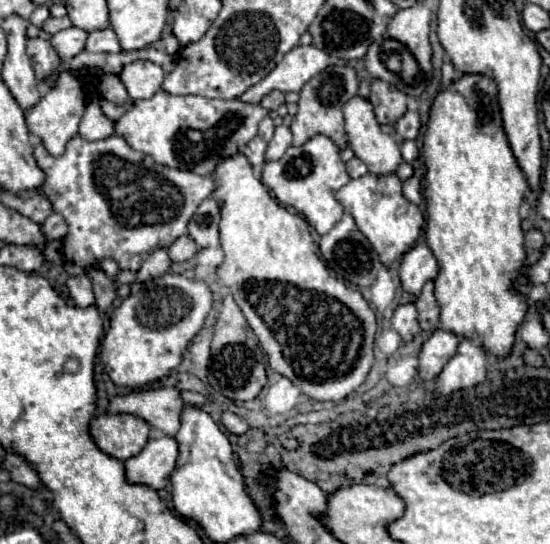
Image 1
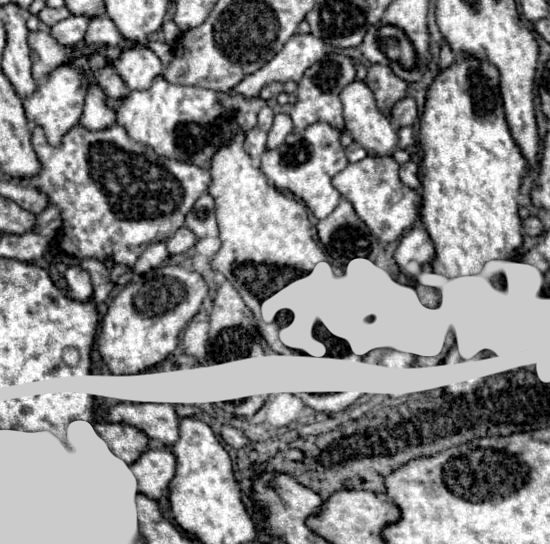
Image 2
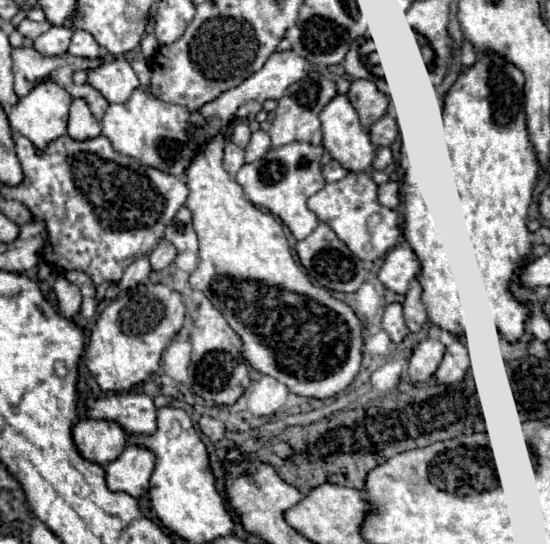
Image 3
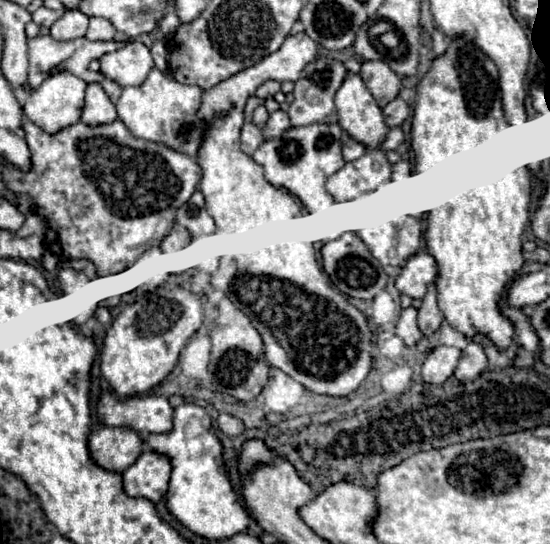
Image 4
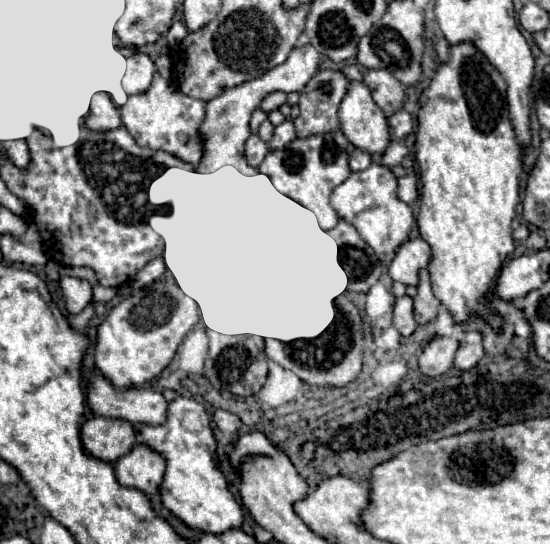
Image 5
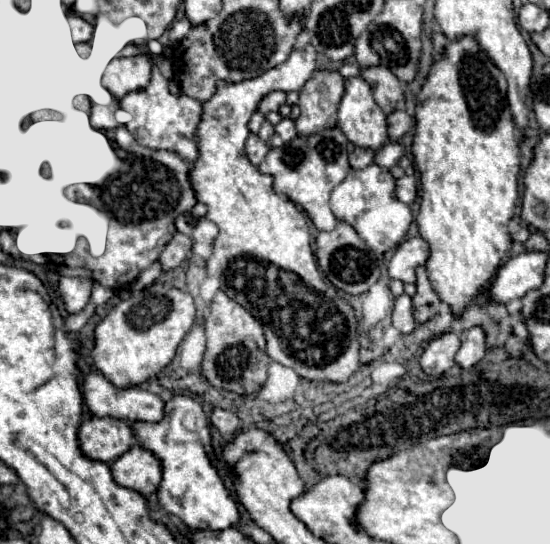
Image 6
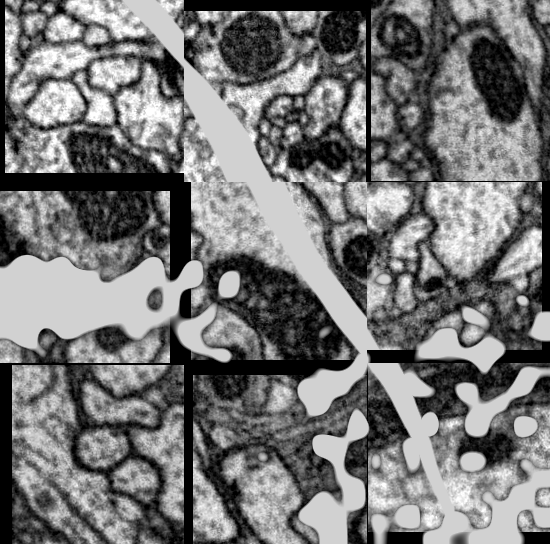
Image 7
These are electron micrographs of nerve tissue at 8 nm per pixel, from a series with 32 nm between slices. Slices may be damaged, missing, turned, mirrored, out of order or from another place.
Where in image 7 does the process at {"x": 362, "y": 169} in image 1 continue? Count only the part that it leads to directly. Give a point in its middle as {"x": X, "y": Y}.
{"x": 376, "y": 150}

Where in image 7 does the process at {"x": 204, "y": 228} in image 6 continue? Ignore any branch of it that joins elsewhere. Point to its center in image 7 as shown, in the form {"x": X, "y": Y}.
{"x": 158, "y": 243}

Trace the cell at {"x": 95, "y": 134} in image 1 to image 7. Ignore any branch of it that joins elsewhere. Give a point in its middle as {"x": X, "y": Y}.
{"x": 100, "y": 112}

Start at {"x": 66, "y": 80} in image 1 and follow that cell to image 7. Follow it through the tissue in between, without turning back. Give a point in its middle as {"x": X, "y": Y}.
{"x": 59, "y": 103}

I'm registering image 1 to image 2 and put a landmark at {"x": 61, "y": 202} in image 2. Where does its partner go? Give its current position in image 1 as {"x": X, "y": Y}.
{"x": 62, "y": 210}

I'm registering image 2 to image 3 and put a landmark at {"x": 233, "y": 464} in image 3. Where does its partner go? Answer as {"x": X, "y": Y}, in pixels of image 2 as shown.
{"x": 252, "y": 471}

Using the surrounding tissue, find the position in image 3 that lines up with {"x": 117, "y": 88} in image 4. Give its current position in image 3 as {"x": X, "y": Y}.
{"x": 102, "y": 103}

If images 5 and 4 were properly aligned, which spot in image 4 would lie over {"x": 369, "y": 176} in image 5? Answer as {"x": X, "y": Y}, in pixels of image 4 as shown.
{"x": 363, "y": 163}

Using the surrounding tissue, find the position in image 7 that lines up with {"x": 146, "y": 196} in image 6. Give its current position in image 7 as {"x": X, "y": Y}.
{"x": 119, "y": 214}

